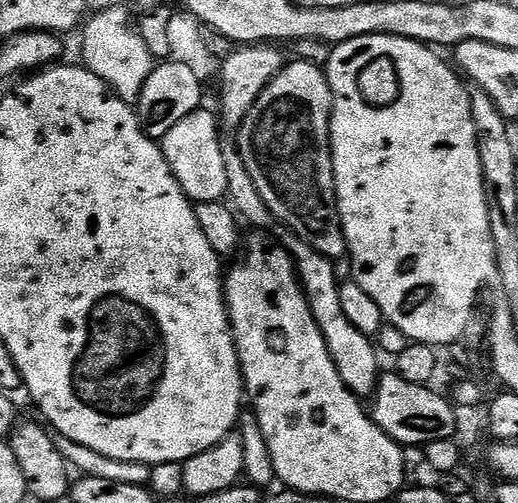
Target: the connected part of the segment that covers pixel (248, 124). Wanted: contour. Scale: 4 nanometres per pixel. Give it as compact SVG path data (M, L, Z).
M288 61L284 65L283 71L264 88L261 96L257 96L253 108L249 108L245 120L239 125L237 131L237 145L239 155L245 160L245 168L249 168L249 176L253 176L253 184L257 184L257 192L261 192L261 200L265 200L265 204L269 204L269 208L274 212L276 219L282 225L284 222L290 233L297 235L301 240L305 240L305 244L309 244L326 258L334 259L347 253L347 241L339 215L339 201L335 195L335 173L333 172L333 156L331 155L331 89L327 83L326 73L320 67L318 70L311 62Z

